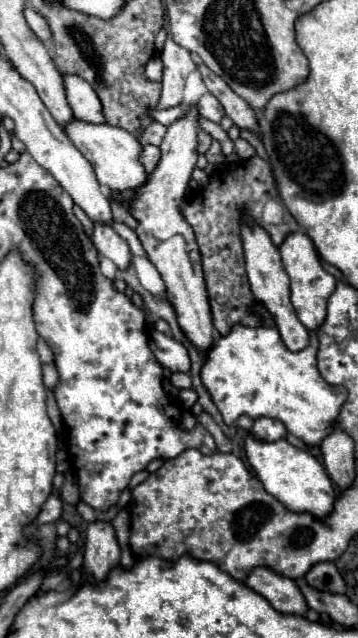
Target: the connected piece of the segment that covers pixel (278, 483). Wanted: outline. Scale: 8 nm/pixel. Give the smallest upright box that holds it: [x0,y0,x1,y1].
[245,434,337,516]

